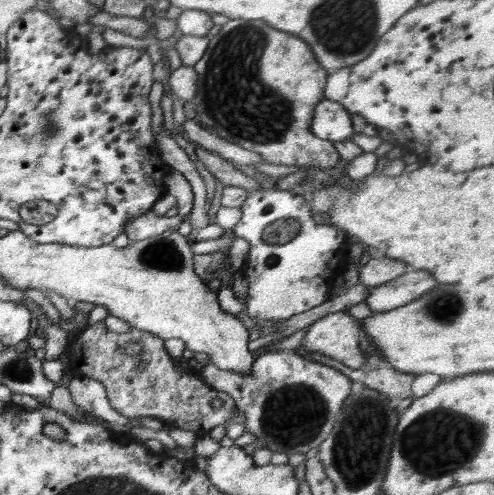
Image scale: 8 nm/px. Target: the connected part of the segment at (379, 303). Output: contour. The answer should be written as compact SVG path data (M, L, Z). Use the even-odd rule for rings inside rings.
M410 269L409 272L386 284L370 287L370 294L368 298L364 298L364 301L372 311L388 312L388 310L394 310L424 296L436 286L438 282L426 270Z

